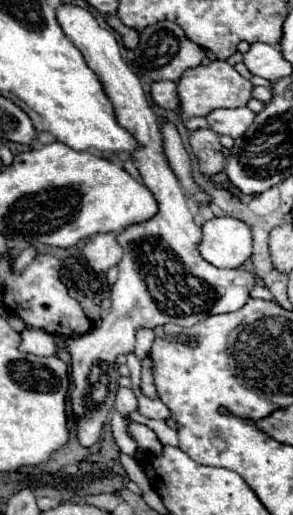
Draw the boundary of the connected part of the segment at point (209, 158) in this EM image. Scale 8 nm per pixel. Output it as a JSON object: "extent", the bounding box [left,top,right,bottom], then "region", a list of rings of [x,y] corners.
{"extent":[189,128,225,178],"region":[[[211,128],[191,132],[189,144],[199,162],[199,170],[203,176],[211,178],[223,170],[223,164],[225,164],[223,146],[219,144],[219,136]]]}

